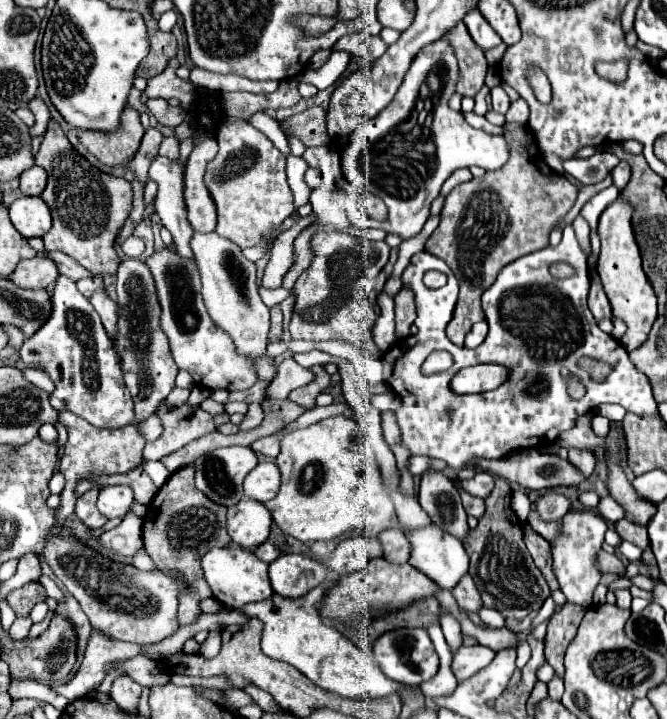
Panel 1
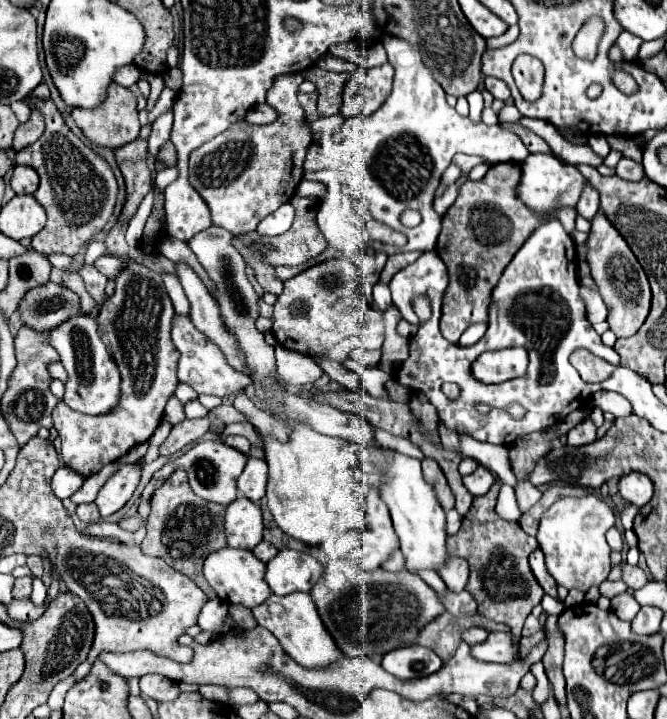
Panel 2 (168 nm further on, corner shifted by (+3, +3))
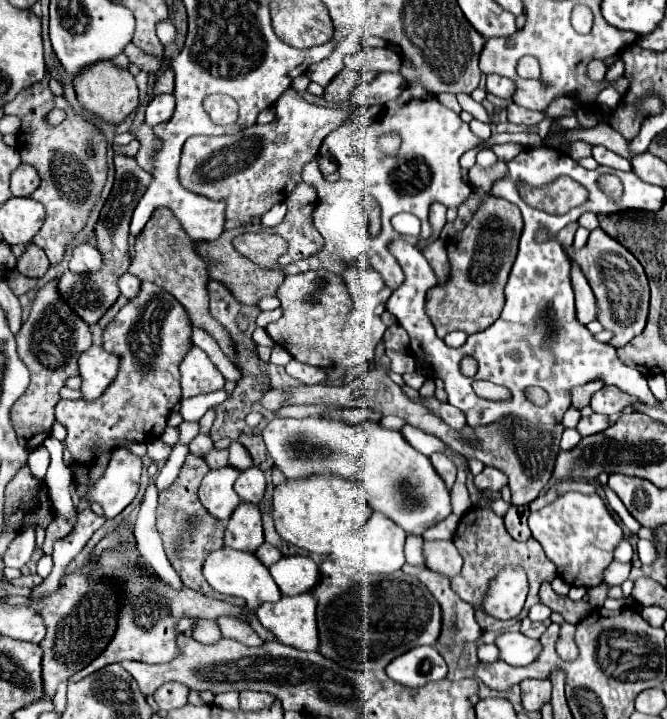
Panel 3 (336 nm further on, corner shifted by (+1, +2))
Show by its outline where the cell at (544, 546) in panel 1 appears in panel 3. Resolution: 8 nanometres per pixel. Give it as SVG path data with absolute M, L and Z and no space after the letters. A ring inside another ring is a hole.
M545 582L541 584L541 590L539 590L539 596L541 596L541 602L545 606L549 606L553 612L559 612L567 622L571 624L577 624L581 622L585 616L589 616L589 612L593 610L589 602L581 600L581 602L573 602L571 598L567 596L559 596L553 592L551 588L551 582Z

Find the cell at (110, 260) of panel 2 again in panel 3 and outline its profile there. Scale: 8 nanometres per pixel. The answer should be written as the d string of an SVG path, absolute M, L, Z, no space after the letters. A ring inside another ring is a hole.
M125 272L119 276L119 290L125 298L129 298L129 296L133 298L139 292L139 284L141 284L141 280L137 280L137 276L133 276L131 272Z

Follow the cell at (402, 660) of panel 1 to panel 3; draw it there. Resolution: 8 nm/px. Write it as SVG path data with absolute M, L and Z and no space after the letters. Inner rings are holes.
M417 646L401 656L397 656L387 666L387 676L397 684L419 688L429 682L441 680L447 674L447 664L443 656L433 646Z

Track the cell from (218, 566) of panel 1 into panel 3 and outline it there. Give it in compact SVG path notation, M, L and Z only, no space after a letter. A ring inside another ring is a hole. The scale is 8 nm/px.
M227 546L211 552L205 560L203 576L211 584L211 588L215 588L217 592L243 598L247 602L249 610L257 610L261 604L277 602L281 598L281 592L279 592L275 580L271 578L269 570L255 558L255 554L249 554L249 552L233 550L233 548L227 548Z

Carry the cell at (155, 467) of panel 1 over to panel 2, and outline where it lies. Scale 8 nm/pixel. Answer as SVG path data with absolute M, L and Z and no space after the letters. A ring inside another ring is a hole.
M201 441L197 443L193 449L189 449L185 455L181 455L179 459L167 463L161 471L155 473L157 479L165 479L171 475L171 471L175 469L185 469L189 473L189 485L195 491L195 495L203 497L205 501L213 501L219 503L223 507L227 507L231 501L237 499L237 477L241 475L243 467L247 463L247 455L243 455L241 451L221 443L221 441Z

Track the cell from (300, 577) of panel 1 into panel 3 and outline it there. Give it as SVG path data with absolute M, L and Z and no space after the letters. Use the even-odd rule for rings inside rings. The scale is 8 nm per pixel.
M283 556L269 572L283 596L311 592L319 582L319 566L307 556Z

